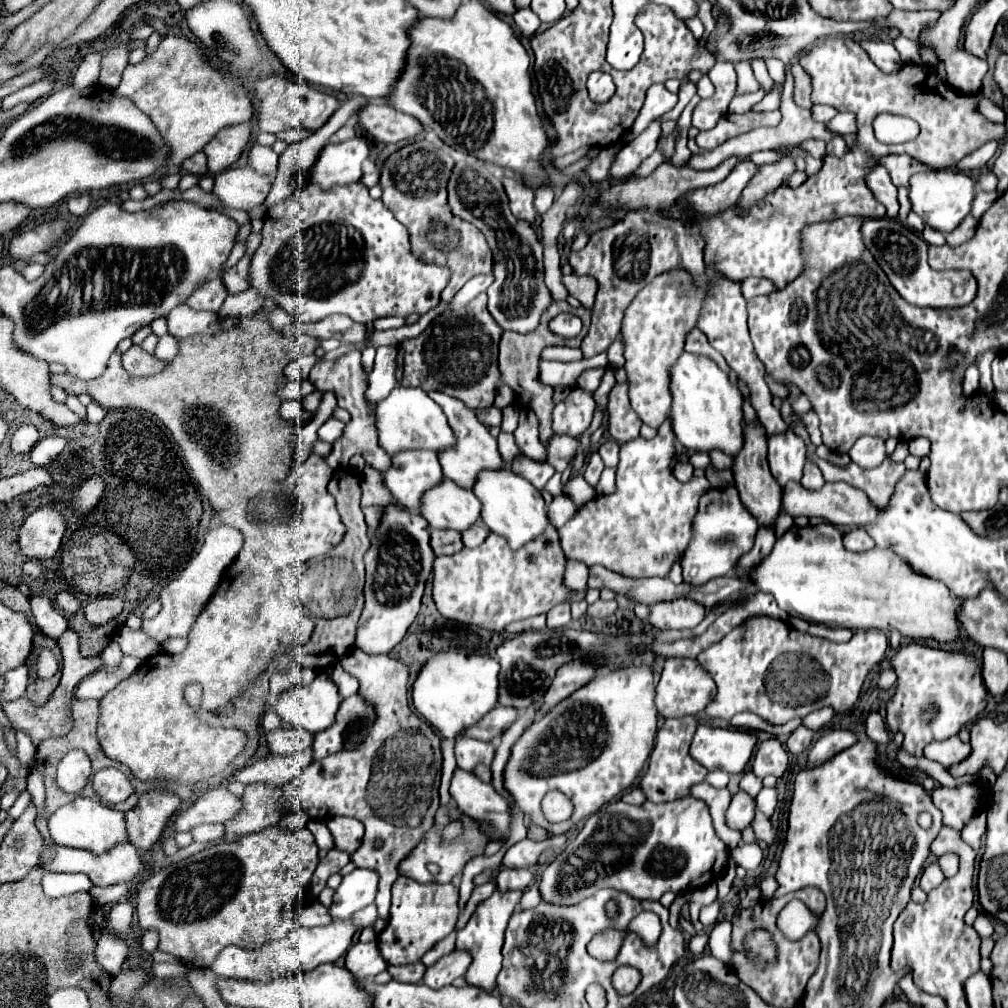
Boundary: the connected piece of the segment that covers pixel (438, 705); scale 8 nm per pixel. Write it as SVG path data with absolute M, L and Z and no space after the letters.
M439 652L425 662L413 682L413 706L419 716L441 732L441 736L455 740L463 728L475 724L497 704L497 674L499 662L495 656Z

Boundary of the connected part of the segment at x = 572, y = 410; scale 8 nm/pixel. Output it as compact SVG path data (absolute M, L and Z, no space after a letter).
M573 388L565 400L561 400L553 410L553 432L565 436L581 436L589 426L595 410L595 400L591 392Z

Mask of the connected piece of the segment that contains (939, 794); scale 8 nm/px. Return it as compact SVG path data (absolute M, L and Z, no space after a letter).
M965 784L961 790L951 792L945 786L939 786L931 792L933 804L943 812L943 824L961 832L963 826L979 812L983 800L983 788L977 784Z

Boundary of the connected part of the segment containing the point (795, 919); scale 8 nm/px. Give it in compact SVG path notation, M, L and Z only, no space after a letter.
M789 902L777 918L777 926L789 940L799 940L809 930L811 922L813 914L801 902Z

